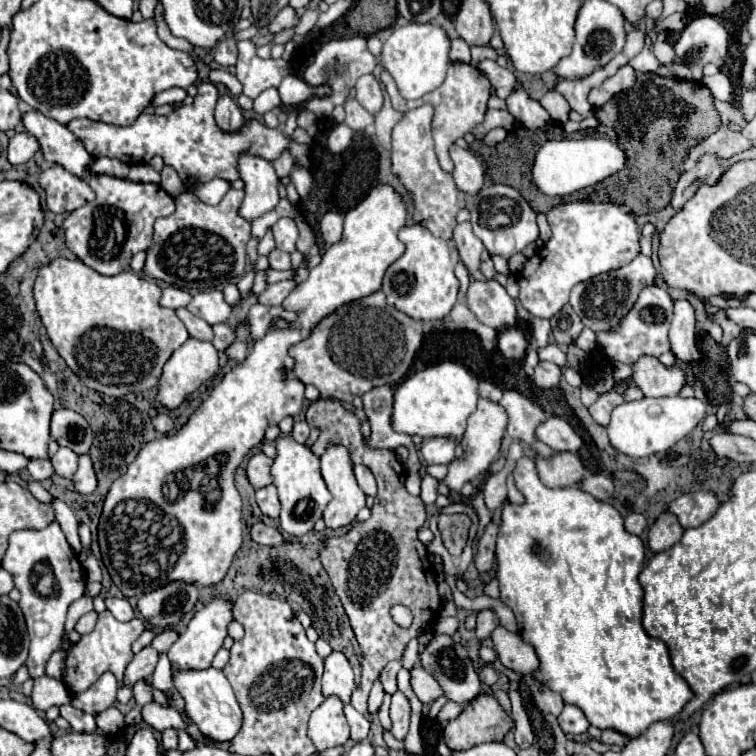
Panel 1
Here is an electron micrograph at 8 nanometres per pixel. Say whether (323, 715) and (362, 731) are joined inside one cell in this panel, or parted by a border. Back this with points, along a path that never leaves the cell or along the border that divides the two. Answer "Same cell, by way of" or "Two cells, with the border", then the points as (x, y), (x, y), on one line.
Two cells, with the border (345, 705), (343, 707), (343, 711), (346, 720), (348, 721), (349, 727), (351, 728), (351, 738)

